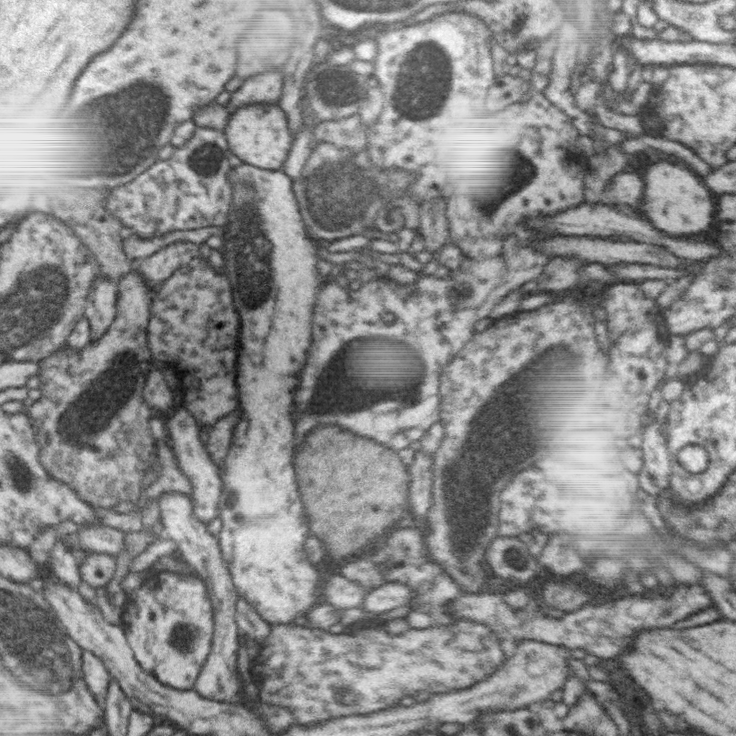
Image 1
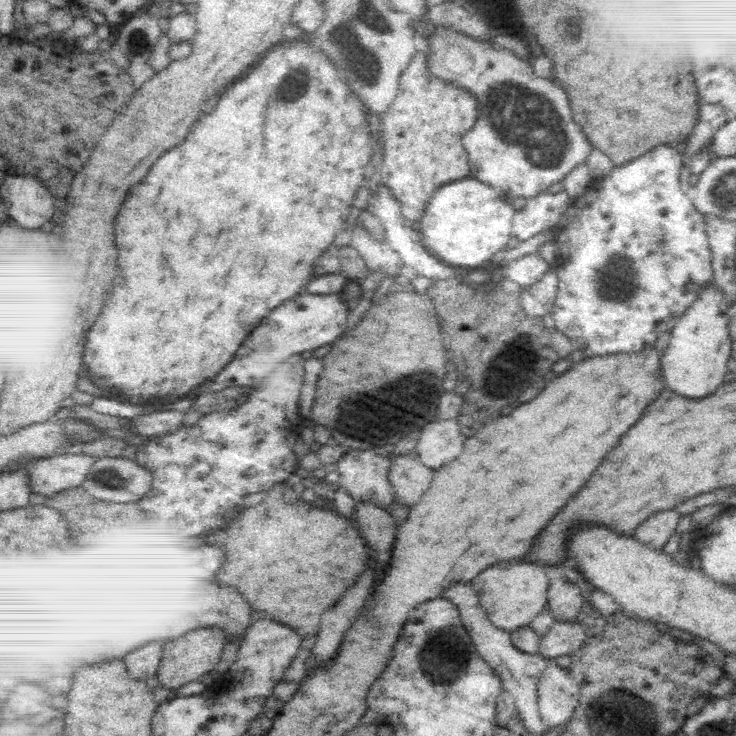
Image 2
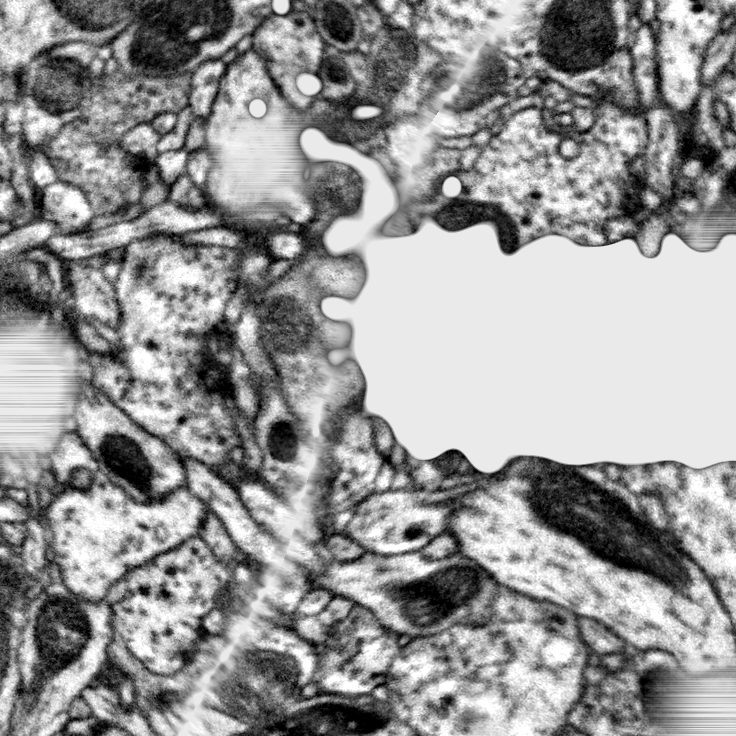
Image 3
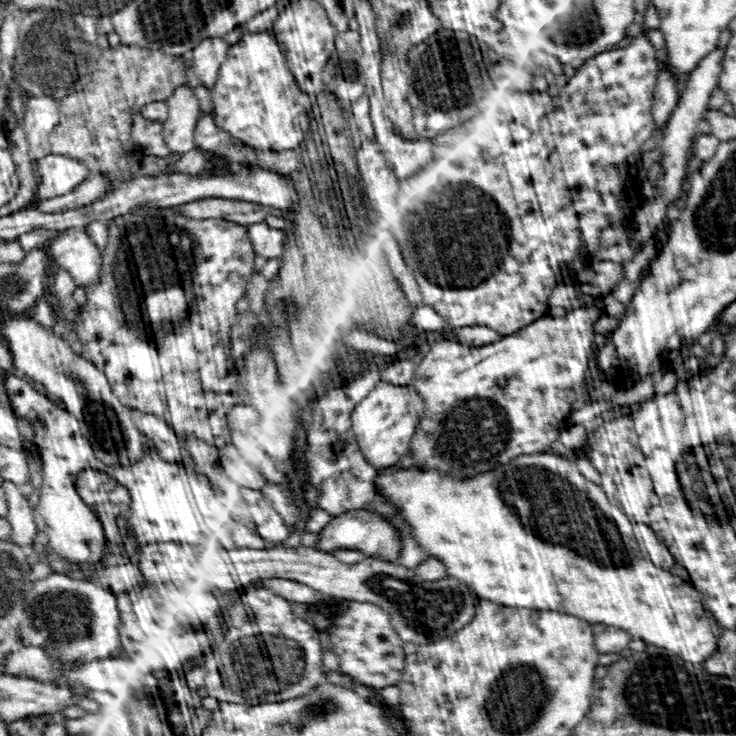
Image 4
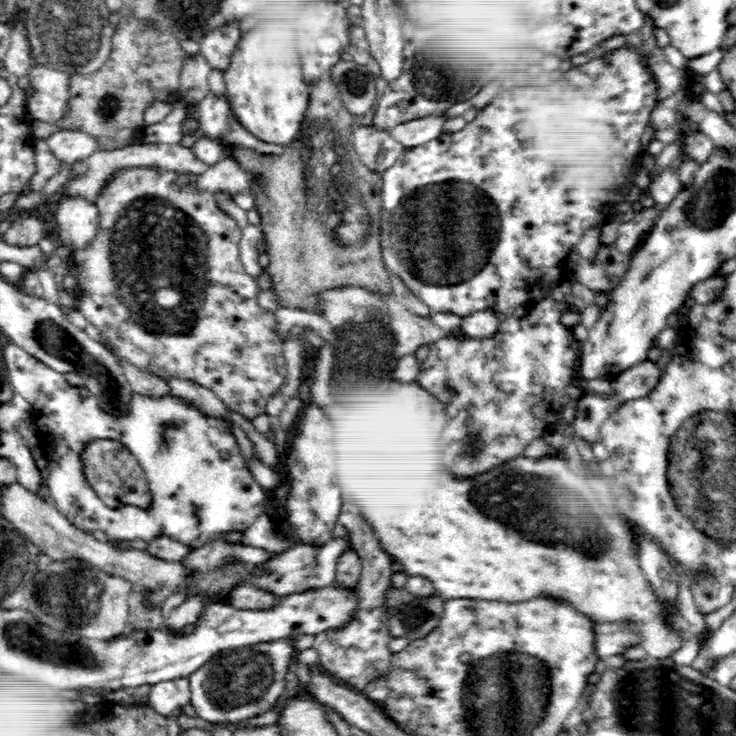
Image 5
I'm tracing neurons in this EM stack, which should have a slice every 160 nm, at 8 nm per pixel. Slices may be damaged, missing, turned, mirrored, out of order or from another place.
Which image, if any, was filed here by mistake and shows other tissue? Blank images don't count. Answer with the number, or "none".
2

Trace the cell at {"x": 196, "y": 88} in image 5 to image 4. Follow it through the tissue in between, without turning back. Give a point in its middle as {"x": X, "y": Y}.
{"x": 184, "y": 109}

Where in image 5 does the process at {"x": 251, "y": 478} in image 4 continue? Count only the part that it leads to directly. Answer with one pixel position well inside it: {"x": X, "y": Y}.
{"x": 194, "y": 394}

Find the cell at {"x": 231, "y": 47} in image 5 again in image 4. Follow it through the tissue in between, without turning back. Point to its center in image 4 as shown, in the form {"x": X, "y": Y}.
{"x": 208, "y": 58}

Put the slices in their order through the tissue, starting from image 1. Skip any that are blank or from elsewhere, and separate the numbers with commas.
1, 3, 4, 5

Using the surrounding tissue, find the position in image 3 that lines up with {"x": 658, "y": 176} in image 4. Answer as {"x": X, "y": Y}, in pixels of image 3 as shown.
{"x": 660, "y": 178}

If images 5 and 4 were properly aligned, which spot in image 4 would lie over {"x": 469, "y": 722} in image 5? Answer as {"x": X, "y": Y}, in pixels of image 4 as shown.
{"x": 480, "y": 721}

